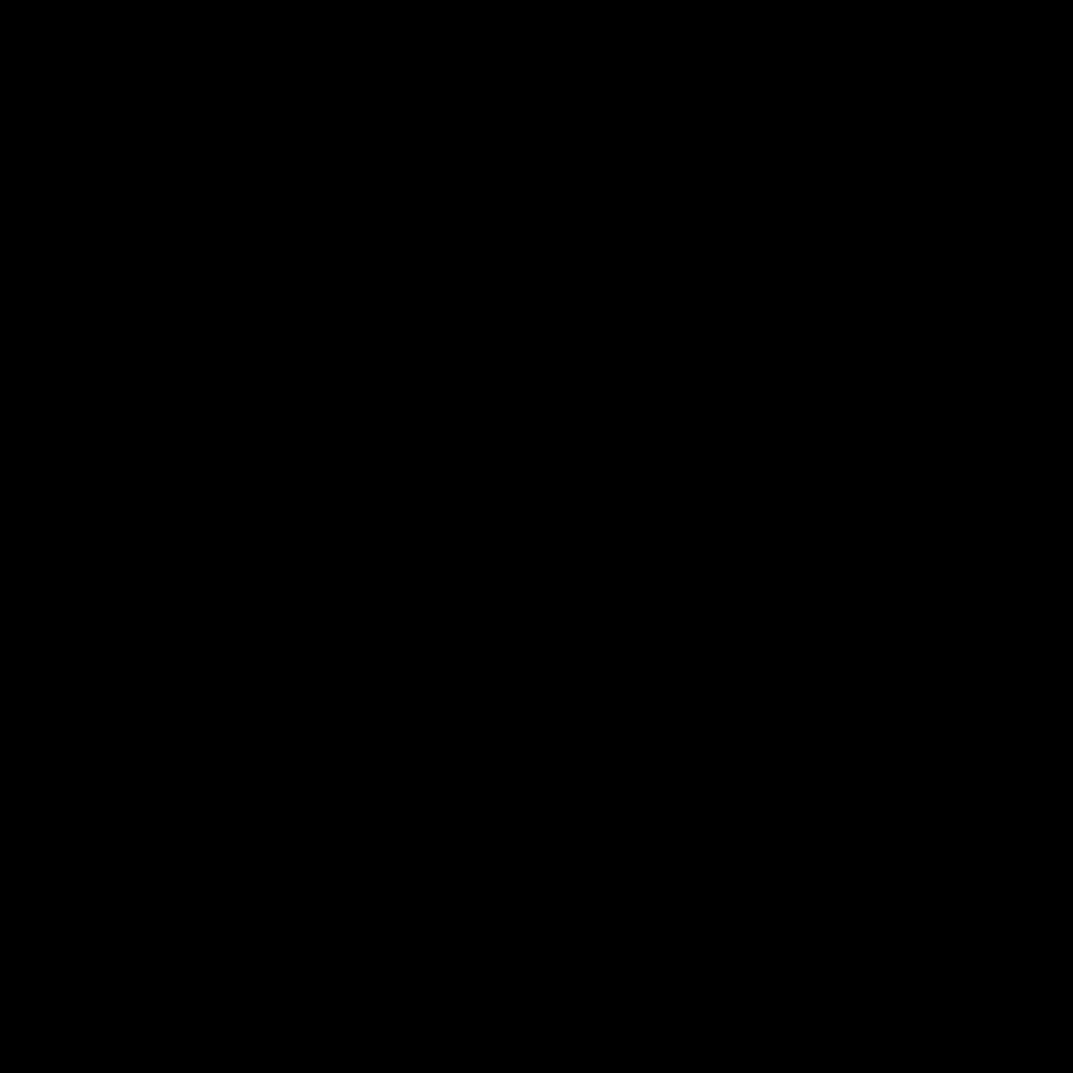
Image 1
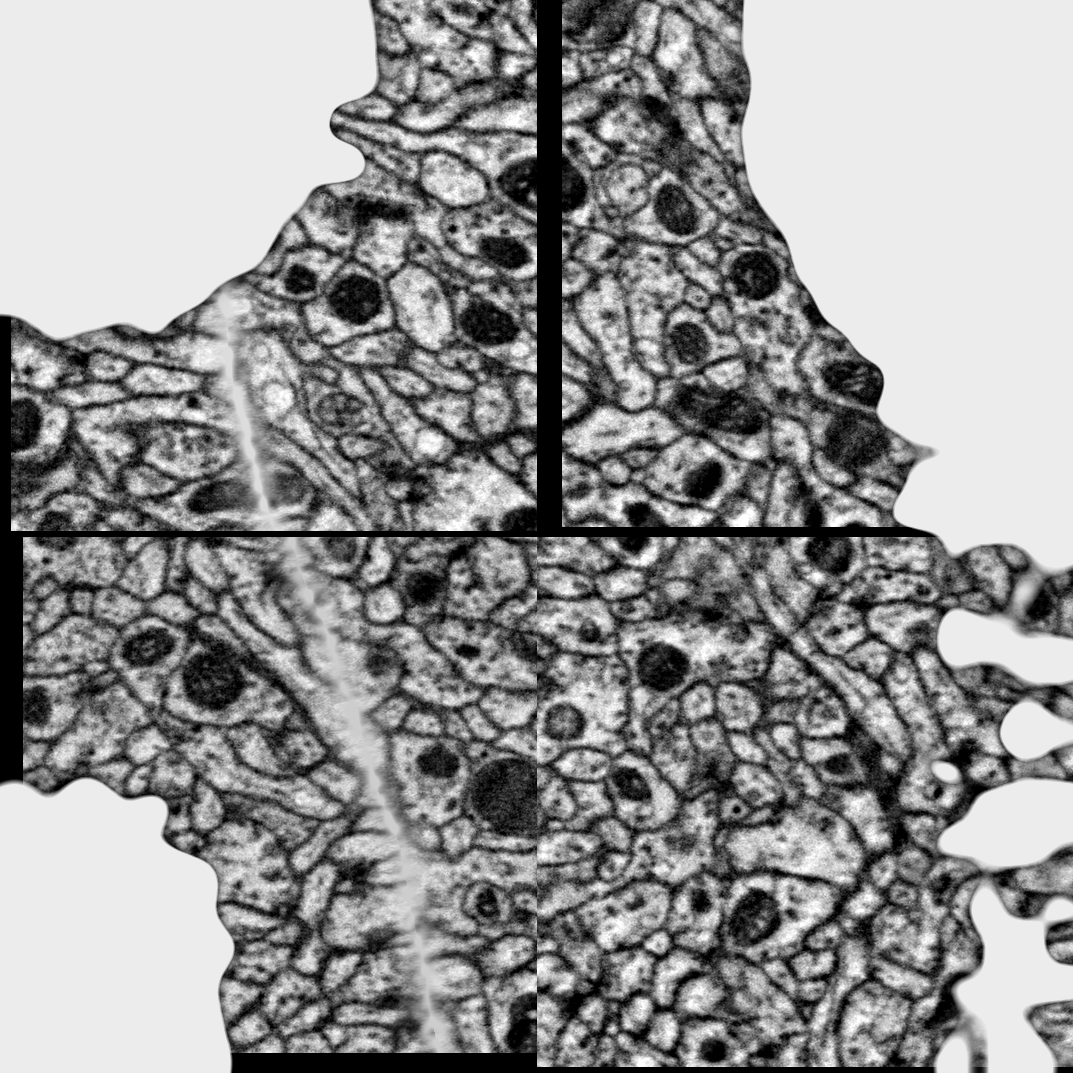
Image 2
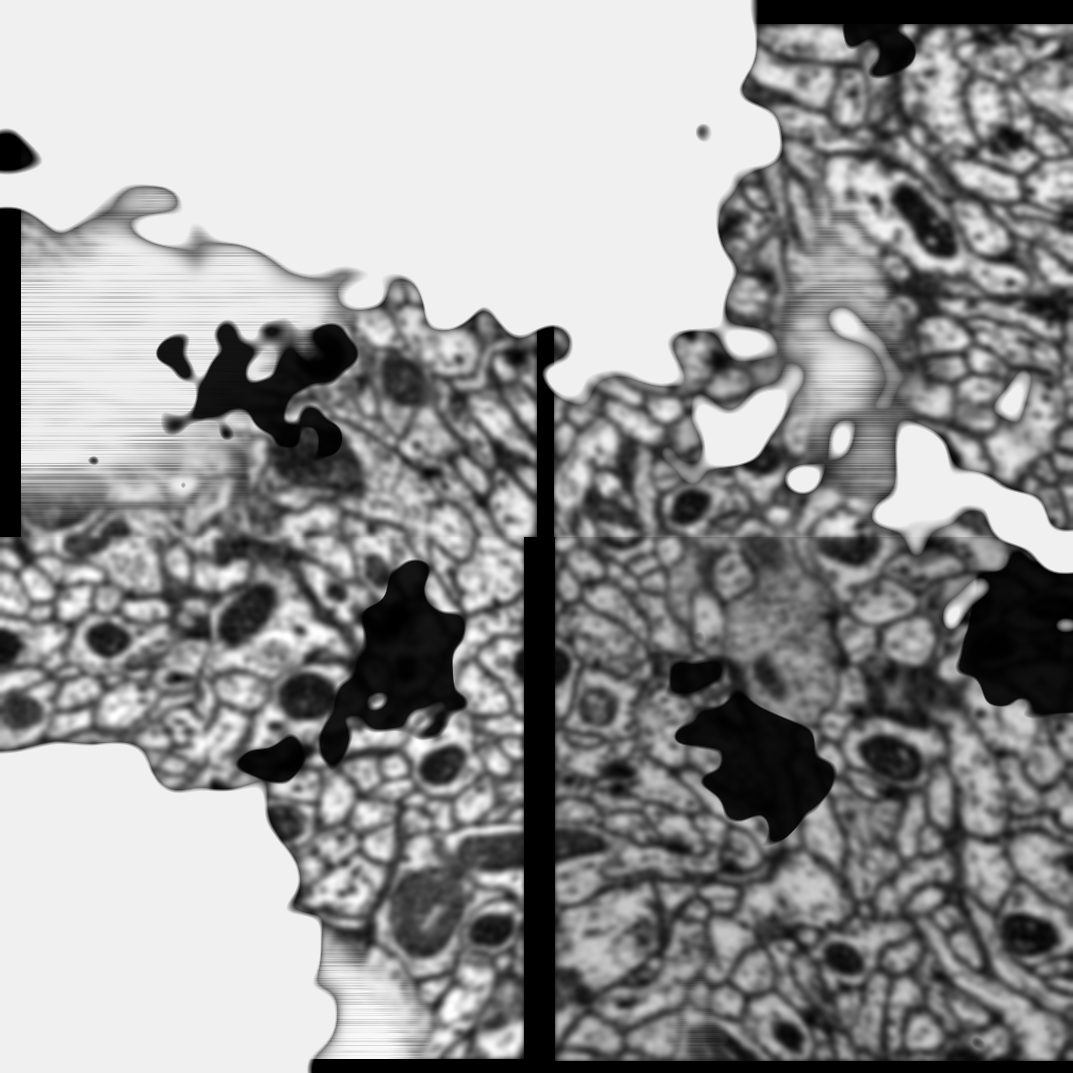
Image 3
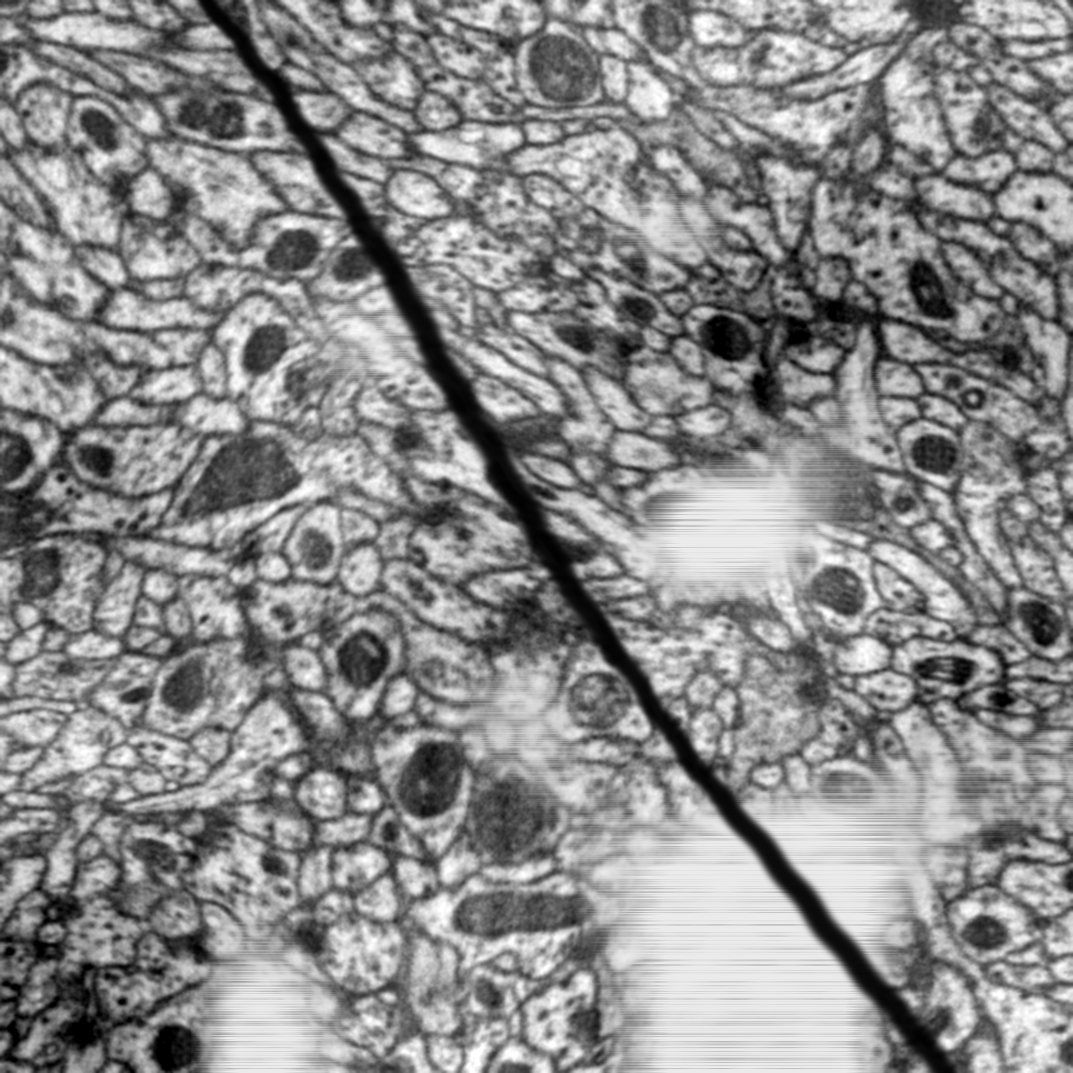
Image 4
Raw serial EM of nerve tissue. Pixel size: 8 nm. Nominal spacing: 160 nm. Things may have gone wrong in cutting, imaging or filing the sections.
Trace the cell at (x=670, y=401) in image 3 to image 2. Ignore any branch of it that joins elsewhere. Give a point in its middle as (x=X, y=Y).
(x=654, y=285)

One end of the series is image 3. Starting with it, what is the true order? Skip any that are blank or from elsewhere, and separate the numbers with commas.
3, 4, 2

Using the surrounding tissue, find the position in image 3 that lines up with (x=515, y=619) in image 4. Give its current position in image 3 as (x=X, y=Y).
(x=510, y=649)

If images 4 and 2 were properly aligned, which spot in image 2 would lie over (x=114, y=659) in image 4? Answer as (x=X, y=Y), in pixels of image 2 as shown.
(x=156, y=618)

